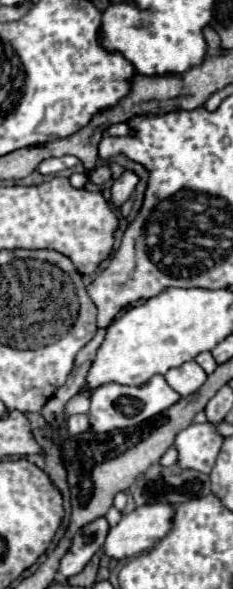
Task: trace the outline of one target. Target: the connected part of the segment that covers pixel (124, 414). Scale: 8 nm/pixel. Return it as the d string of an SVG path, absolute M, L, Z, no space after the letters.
M154 375L148 383L130 387L130 385L120 385L120 383L104 383L90 393L90 429L96 433L110 433L116 429L132 427L136 423L142 423L144 419L150 419L152 415L158 415L160 411L172 407L180 395L166 383L162 375Z

